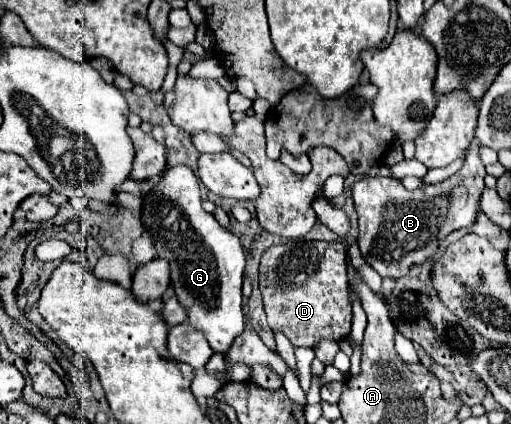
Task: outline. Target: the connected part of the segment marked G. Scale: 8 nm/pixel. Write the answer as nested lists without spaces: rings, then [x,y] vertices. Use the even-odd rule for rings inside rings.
[[[176,165],[176,167],[172,167],[172,169],[166,169],[162,175],[158,175],[158,177],[154,177],[154,179],[148,179],[148,181],[144,181],[142,183],[142,191],[144,191],[144,205],[142,205],[142,221],[144,221],[144,229],[152,235],[152,239],[154,239],[154,245],[156,245],[156,255],[158,257],[162,257],[162,259],[166,259],[168,263],[170,263],[170,273],[172,273],[172,285],[174,285],[174,289],[176,289],[176,297],[178,297],[178,301],[188,309],[188,321],[190,321],[190,325],[194,325],[196,329],[200,329],[206,337],[208,337],[208,343],[210,343],[210,347],[216,351],[216,353],[226,353],[228,349],[230,349],[230,345],[232,345],[232,341],[244,331],[244,313],[242,313],[242,273],[244,273],[244,249],[242,249],[242,245],[240,245],[240,239],[234,235],[234,233],[230,233],[228,229],[224,229],[216,219],[214,219],[214,215],[212,213],[206,213],[204,209],[202,209],[202,199],[200,199],[200,187],[198,187],[198,177],[194,175],[194,171],[190,169],[190,167],[186,167],[186,165]]]

